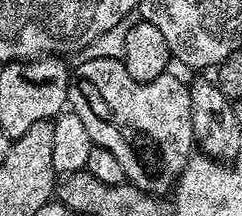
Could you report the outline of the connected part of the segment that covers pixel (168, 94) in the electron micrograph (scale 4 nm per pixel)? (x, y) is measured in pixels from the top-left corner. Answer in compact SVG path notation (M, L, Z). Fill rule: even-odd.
M93 58L92 61L78 61L75 66L68 82L67 103L70 111L75 112L77 118L81 118L85 130L89 130L92 145L109 150L109 154L113 154L113 158L121 162L130 183L154 196L166 197L185 170L196 147L193 114L189 106L190 87L186 83L182 84L172 74L153 78L153 82L137 82L129 78L129 70L125 70L122 59Z

